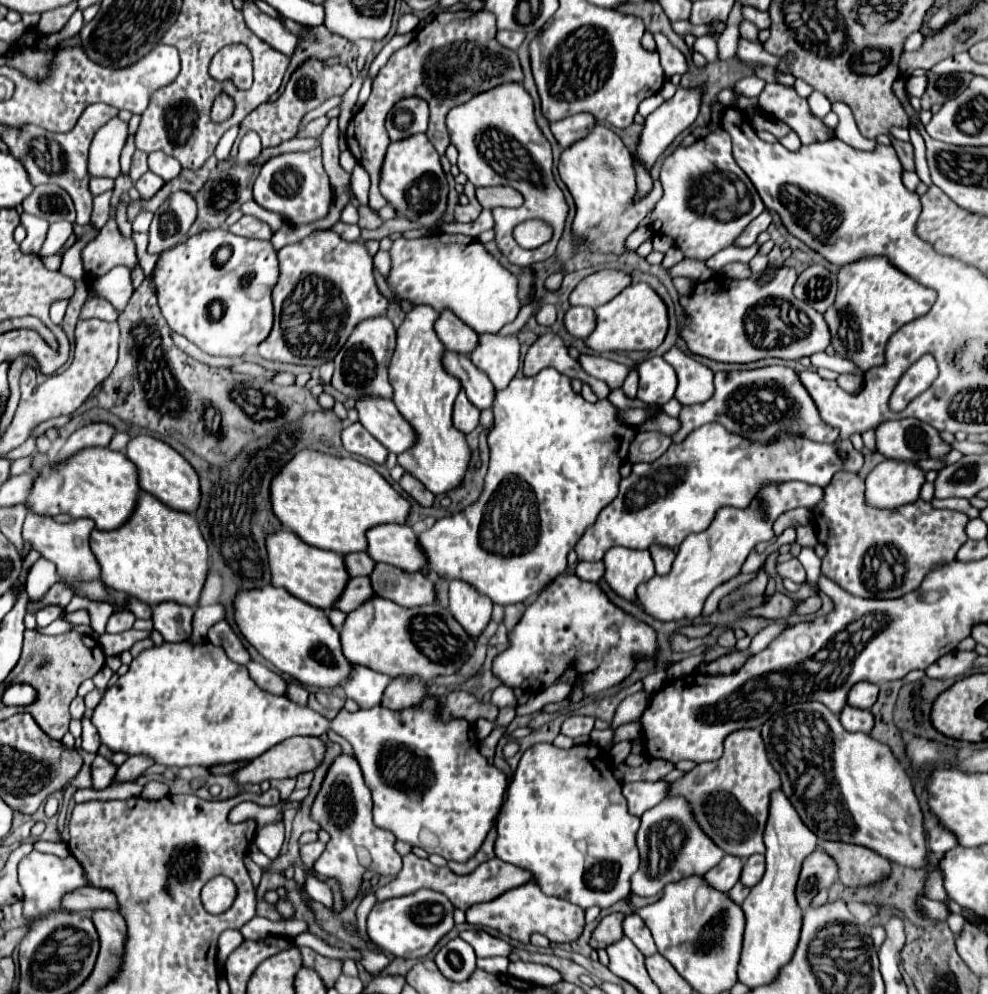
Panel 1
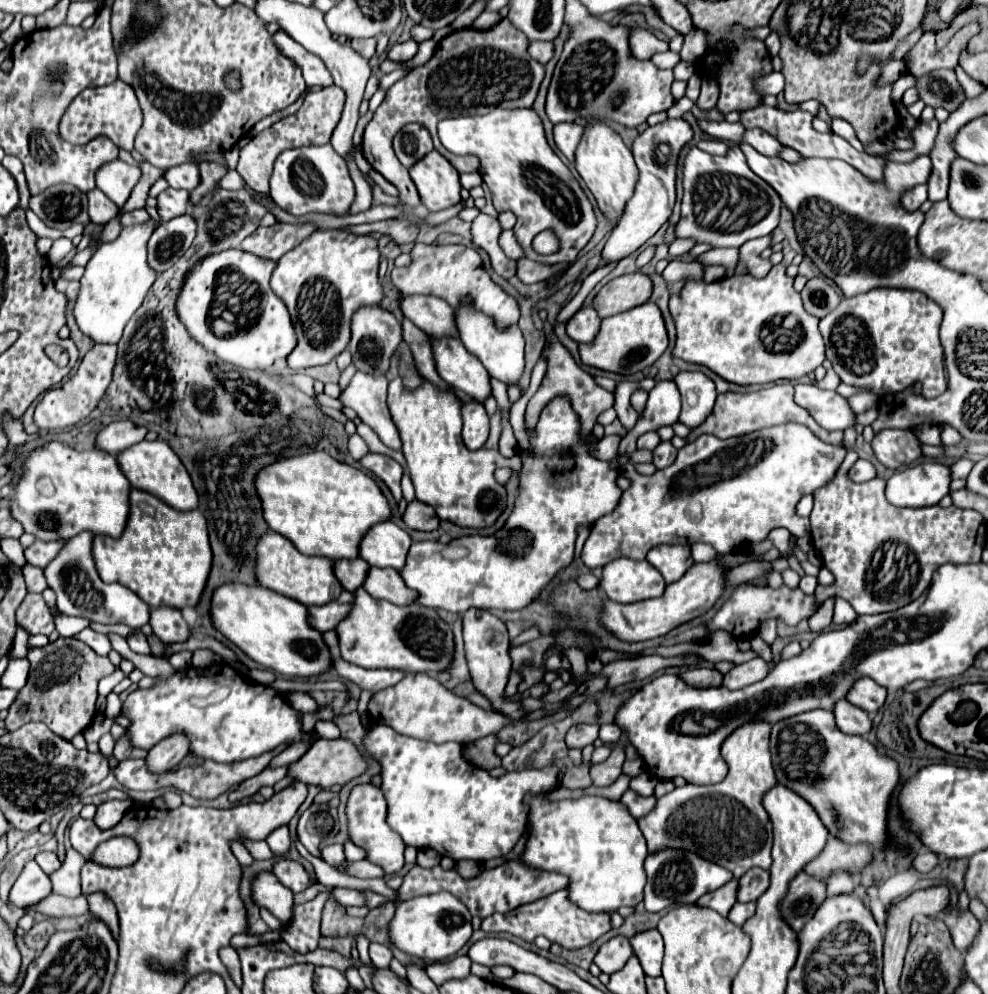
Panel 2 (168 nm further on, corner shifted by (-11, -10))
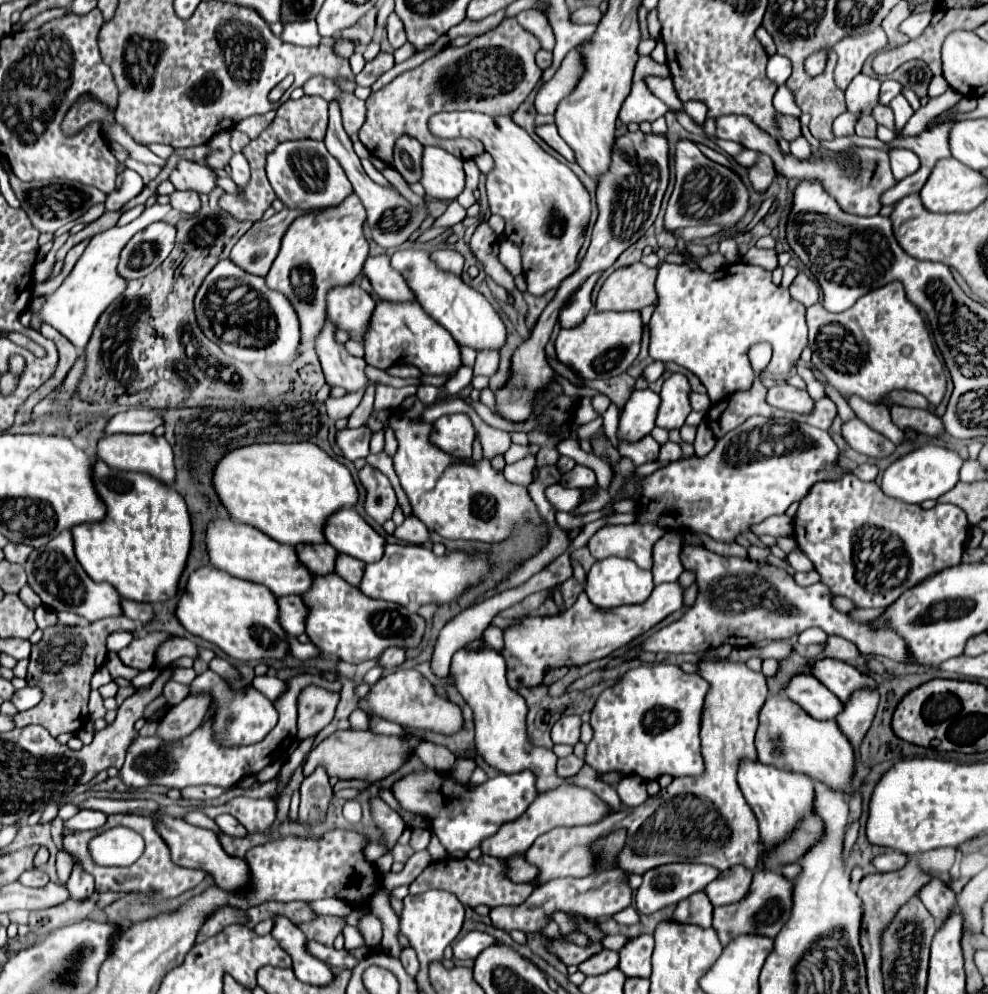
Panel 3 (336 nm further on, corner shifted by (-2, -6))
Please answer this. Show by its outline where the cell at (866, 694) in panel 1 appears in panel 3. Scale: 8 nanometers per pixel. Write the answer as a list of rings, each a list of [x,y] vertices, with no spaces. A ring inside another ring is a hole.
[[[824,658],[810,664],[810,674],[818,678],[832,694],[836,694],[842,702],[850,698],[850,692],[862,688],[862,686],[876,686],[876,682],[870,676],[860,674],[856,668],[848,666],[846,662]]]

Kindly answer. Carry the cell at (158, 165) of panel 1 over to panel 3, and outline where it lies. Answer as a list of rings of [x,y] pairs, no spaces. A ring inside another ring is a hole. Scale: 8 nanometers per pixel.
[[[180,160],[170,174],[170,182],[176,186],[176,190],[194,190],[206,194],[216,188],[216,174],[206,164]]]

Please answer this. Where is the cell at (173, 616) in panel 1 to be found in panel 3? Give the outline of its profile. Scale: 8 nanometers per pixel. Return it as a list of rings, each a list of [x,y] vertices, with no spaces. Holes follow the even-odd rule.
[[[122,598],[120,600],[120,608],[122,608],[122,614],[130,620],[140,620],[142,624],[150,622],[154,618],[154,610],[150,604],[144,604],[144,602],[134,602],[134,600],[126,600]]]

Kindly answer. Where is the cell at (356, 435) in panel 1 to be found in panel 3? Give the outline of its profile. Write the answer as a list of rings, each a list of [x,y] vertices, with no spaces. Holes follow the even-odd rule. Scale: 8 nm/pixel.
[[[364,466],[358,472],[358,478],[360,478],[362,486],[366,488],[364,510],[376,524],[382,526],[386,520],[392,518],[392,512],[398,504],[396,492],[394,492],[390,480],[382,472],[374,470],[372,466]]]

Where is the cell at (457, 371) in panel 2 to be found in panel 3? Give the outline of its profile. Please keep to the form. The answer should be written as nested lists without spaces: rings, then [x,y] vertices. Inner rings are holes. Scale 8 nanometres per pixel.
[[[376,300],[370,324],[364,332],[364,360],[370,366],[386,370],[394,364],[412,364],[422,374],[450,374],[454,376],[460,368],[460,348],[454,344],[454,338],[446,328],[434,324],[418,302],[390,302]]]

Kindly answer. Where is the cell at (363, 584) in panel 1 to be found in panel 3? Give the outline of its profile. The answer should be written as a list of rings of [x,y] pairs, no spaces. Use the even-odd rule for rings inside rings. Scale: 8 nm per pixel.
[[[282,596],[278,602],[278,624],[290,636],[300,636],[304,632],[308,608],[302,604],[300,596]]]

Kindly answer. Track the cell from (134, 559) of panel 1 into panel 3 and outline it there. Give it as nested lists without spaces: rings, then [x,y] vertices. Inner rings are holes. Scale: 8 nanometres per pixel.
[[[100,458],[92,466],[92,482],[106,504],[106,516],[100,522],[78,524],[70,530],[78,562],[94,582],[112,584],[122,598],[150,604],[170,600],[186,566],[192,536],[182,496],[144,472],[114,470]]]

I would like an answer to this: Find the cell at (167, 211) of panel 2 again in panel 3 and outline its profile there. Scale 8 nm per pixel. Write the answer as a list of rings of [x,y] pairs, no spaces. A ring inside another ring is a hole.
[[[174,192],[170,194],[170,202],[182,214],[196,214],[200,210],[198,192]]]

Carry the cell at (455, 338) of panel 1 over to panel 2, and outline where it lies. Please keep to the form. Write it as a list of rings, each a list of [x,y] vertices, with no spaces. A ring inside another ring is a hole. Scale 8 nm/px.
[[[405,296],[401,312],[433,338],[459,338],[455,310],[437,296]]]

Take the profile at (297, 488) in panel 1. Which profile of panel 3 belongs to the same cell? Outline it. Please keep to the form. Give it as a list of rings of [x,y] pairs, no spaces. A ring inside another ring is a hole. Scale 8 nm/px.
[[[292,442],[292,444],[250,444],[244,448],[236,448],[218,460],[212,486],[220,500],[220,504],[228,510],[228,514],[246,522],[264,534],[272,536],[282,544],[322,544],[322,520],[336,512],[338,508],[352,508],[358,502],[356,484],[344,464],[330,458],[324,450],[310,442]]]

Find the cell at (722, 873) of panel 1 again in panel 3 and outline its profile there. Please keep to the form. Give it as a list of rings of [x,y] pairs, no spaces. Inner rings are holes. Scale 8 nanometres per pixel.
[[[696,892],[676,906],[672,920],[680,924],[696,924],[700,928],[710,928],[712,904],[710,900],[706,900],[704,892]]]

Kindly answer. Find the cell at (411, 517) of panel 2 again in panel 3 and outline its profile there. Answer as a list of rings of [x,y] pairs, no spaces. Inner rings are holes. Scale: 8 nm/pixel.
[[[410,516],[410,518],[404,520],[404,524],[400,528],[396,528],[394,538],[404,540],[408,544],[420,546],[420,544],[426,544],[426,540],[430,538],[430,534],[428,534],[428,528],[416,516]]]

